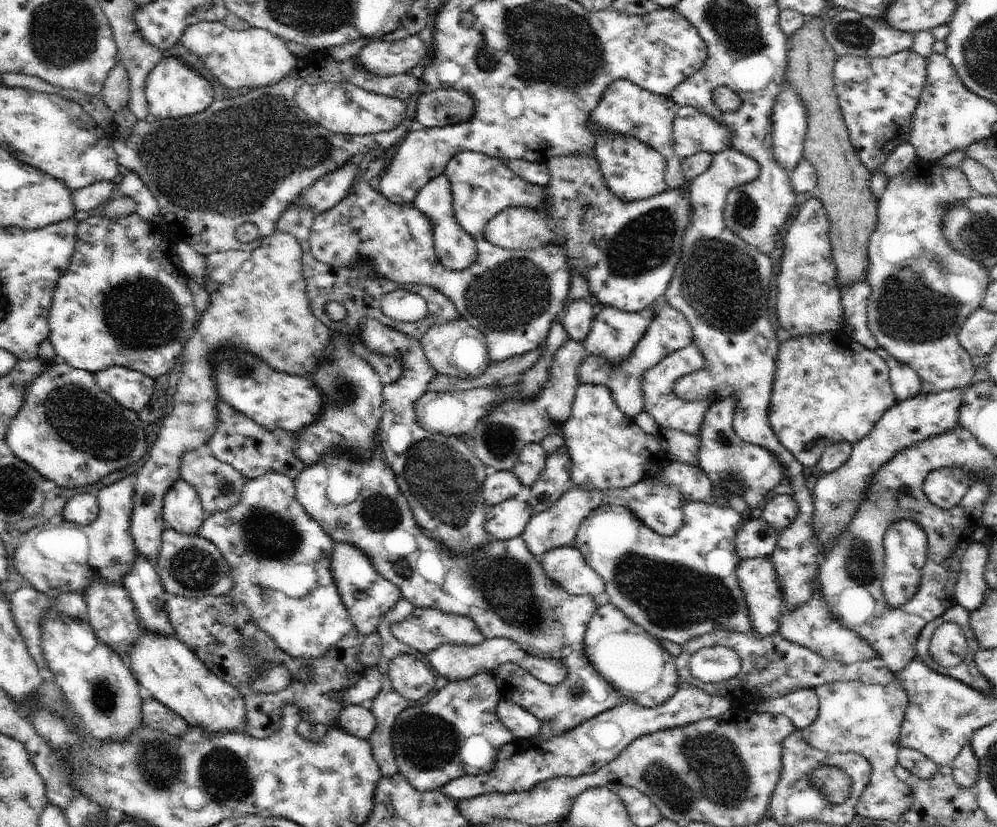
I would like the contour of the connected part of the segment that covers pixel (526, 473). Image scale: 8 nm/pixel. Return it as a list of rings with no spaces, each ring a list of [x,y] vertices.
[[[528,444],[511,471],[518,477],[524,488],[529,490],[542,474],[542,470],[546,468],[546,459],[547,454],[543,444]]]

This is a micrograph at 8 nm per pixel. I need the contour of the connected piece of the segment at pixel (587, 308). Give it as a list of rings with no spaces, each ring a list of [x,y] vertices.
[[[580,298],[570,302],[562,312],[561,323],[569,340],[582,342],[590,332],[594,320],[594,308],[590,300]]]

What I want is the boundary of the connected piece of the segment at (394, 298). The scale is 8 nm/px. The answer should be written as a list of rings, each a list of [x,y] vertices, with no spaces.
[[[396,290],[381,298],[380,310],[388,318],[415,323],[428,314],[427,302],[419,294]]]

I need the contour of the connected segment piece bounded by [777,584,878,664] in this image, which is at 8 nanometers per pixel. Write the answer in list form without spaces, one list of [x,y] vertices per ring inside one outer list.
[[[816,584],[814,596],[806,604],[802,604],[802,606],[792,610],[792,612],[788,612],[788,614],[781,614],[780,626],[777,631],[786,640],[809,648],[812,652],[829,661],[852,664],[878,657],[876,650],[870,646],[869,642],[866,642],[864,638],[860,638],[854,631],[848,630],[840,622],[834,620],[834,615],[828,610],[826,600],[820,594],[820,586]]]

